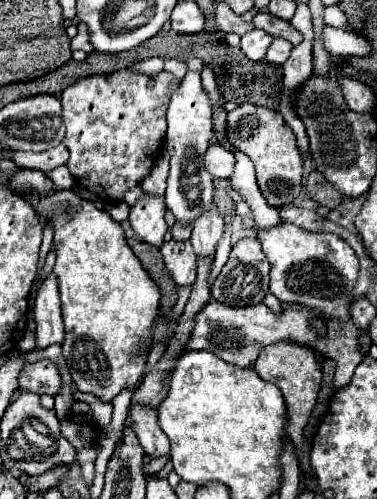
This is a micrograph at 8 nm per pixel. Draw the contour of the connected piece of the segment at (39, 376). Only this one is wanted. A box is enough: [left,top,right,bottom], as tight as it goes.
[19,358,61,396]

